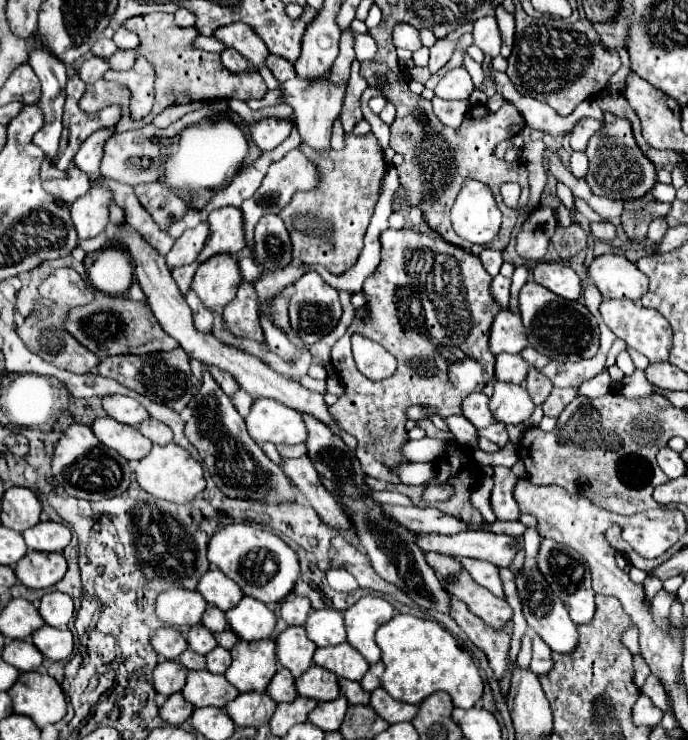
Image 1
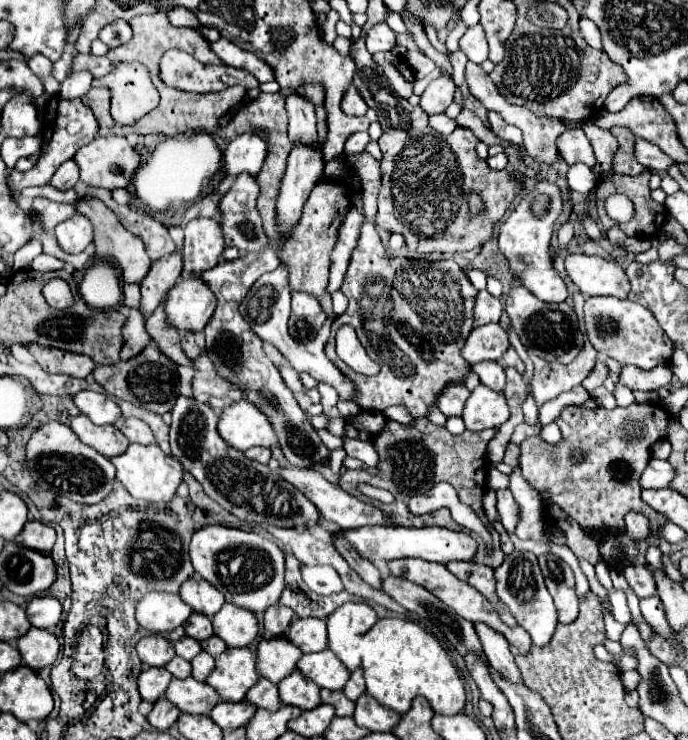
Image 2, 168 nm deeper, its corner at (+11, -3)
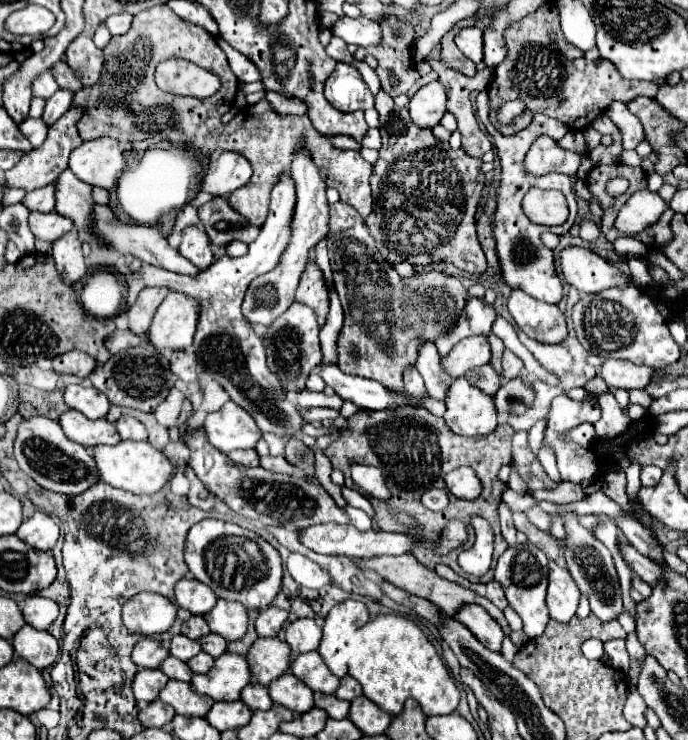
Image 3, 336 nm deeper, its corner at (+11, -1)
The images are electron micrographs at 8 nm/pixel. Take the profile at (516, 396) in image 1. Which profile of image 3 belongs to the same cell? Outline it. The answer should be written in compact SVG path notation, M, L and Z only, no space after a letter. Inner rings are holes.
M456 378L450 384L444 404L446 412L442 418L454 434L486 436L498 424L494 398L472 386L466 378Z

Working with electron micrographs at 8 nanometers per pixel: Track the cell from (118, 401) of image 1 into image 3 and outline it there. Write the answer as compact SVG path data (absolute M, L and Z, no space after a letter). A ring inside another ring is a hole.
M70 384L64 388L64 402L82 412L86 418L96 420L96 418L104 418L108 414L110 402L108 398L98 392L96 388L92 388L90 384Z

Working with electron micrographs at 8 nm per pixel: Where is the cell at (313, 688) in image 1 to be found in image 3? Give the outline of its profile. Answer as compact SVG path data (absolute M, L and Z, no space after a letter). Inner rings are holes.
M284 674L280 680L268 684L268 690L270 690L270 698L276 704L280 704L292 712L304 714L314 706L312 690L292 674Z

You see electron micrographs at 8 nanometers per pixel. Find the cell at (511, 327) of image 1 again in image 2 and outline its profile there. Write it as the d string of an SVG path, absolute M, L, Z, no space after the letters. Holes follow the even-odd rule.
M486 324L470 332L462 348L462 356L468 360L468 364L482 360L500 360L508 348L510 342L506 330L500 324Z

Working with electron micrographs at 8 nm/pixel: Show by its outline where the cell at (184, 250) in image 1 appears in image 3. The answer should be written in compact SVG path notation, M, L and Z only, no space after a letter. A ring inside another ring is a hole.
M144 288L136 300L126 312L128 316L128 328L134 334L146 334L148 326L154 318L154 312L158 310L160 302L166 298L168 290L166 288Z

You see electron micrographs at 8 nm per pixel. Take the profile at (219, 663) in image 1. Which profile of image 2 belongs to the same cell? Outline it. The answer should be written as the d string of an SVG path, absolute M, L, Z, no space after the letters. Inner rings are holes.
M200 652L194 660L192 660L192 676L200 682L204 682L208 678L208 674L214 668L214 658L208 652Z

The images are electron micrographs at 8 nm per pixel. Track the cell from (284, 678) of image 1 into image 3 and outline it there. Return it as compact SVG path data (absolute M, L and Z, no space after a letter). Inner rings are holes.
M250 682L244 690L240 700L244 700L244 704L254 712L254 710L270 710L272 708L272 698L268 694L268 688L258 684L258 682Z

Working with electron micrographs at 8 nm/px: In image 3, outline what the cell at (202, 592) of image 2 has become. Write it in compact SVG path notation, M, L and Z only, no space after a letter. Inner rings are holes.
M182 578L176 584L174 594L176 594L176 604L180 608L190 610L192 614L208 614L218 600L208 586L204 586L194 578Z

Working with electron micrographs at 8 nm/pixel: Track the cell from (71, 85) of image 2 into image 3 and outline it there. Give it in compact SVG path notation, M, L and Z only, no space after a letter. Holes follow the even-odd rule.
M58 90L52 98L46 100L46 108L44 108L44 114L42 114L42 120L46 126L52 126L72 104L72 92L68 90Z

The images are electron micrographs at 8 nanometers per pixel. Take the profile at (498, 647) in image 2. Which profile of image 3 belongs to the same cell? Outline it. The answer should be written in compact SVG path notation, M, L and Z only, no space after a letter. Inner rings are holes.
M464 604L460 606L460 610L454 614L454 620L464 624L468 630L472 630L472 634L490 650L500 652L502 646L502 638L504 632L498 626L498 622L482 608L476 604Z

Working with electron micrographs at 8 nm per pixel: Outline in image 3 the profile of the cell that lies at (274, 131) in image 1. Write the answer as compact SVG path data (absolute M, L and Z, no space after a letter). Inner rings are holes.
M222 152L218 160L212 160L206 168L200 190L210 196L228 196L242 188L252 176L248 160L236 152Z

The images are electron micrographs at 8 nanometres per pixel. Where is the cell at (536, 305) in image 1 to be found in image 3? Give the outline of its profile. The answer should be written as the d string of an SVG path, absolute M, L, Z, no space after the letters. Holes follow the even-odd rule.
M512 290L508 312L518 328L538 342L558 344L566 338L566 320L558 306L540 302L522 290Z

